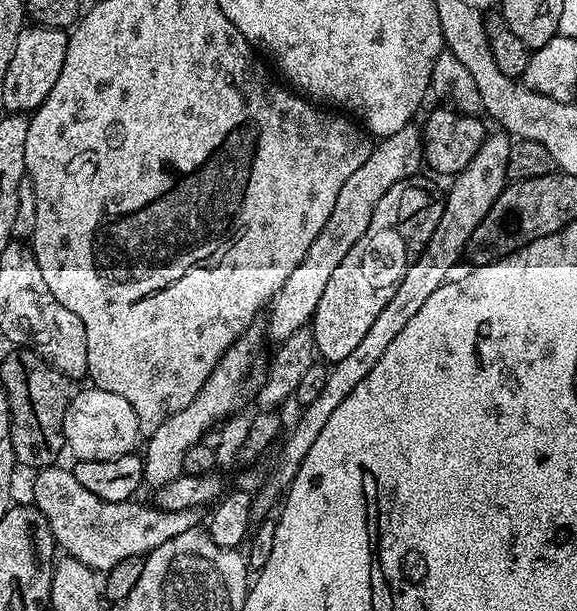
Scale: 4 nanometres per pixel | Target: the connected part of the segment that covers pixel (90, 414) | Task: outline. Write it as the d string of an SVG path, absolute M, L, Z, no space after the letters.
M86 386L83 392L75 391L71 395L68 414L64 414L64 438L66 448L74 455L75 461L107 460L131 455L137 449L134 447L138 444L138 436L142 435L142 423L136 418L136 410L132 410L132 406L128 406L128 398L93 386Z

